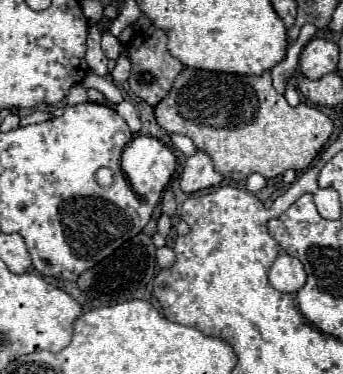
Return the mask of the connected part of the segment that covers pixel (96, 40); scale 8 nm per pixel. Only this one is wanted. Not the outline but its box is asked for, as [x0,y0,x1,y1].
[85,24,109,76]

